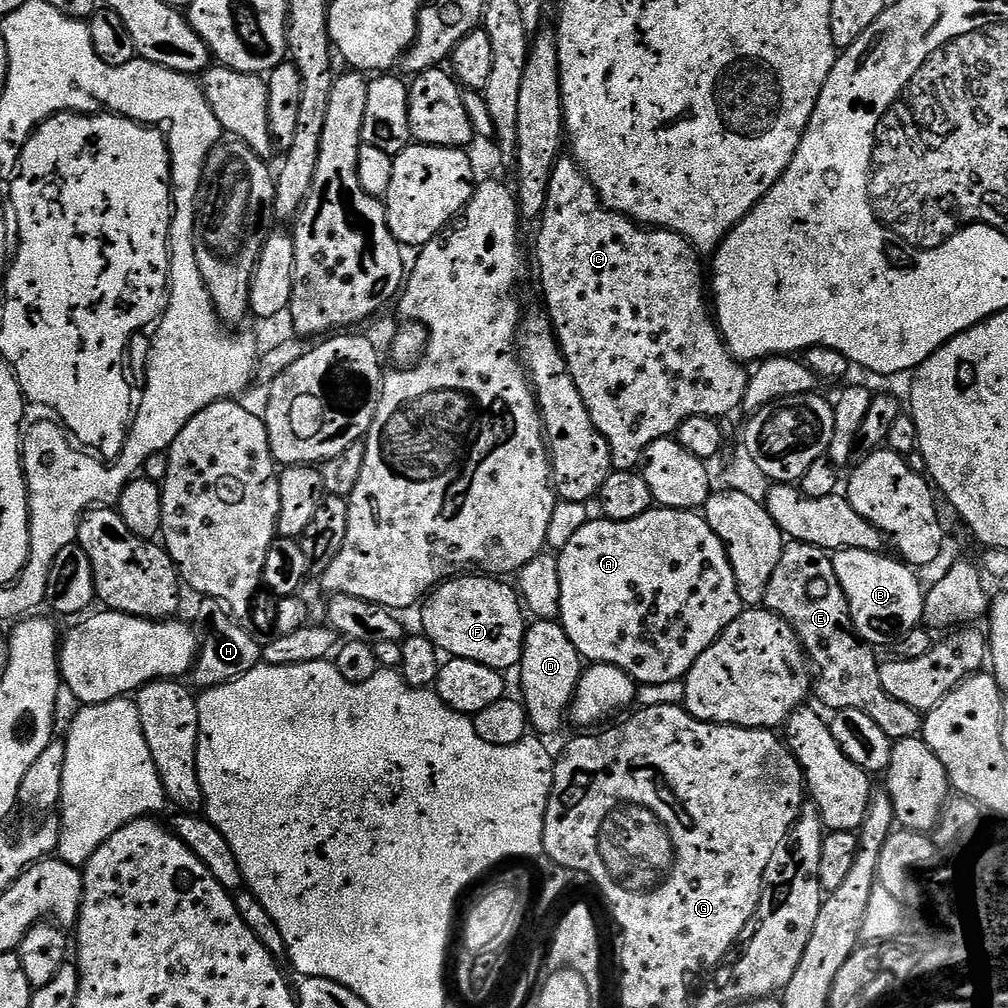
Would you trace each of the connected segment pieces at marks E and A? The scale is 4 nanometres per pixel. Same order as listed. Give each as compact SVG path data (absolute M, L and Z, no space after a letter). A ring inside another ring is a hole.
M797 540L785 543L782 558L778 558L778 566L774 575L770 577L770 586L766 586L763 607L768 611L776 613L795 630L800 644L804 647L804 653L814 669L814 696L817 696L826 707L832 708L833 713L846 710L862 710L871 720L882 729L894 742L920 736L924 726L924 716L906 702L898 702L882 686L880 677L881 661L876 660L873 645L867 644L859 634L856 633L854 622L850 618L850 610L846 602L846 594L838 582L838 574L834 574L832 556L823 548L813 544L803 544Z
M653 506L648 511L638 514L638 518L630 518L626 522L595 519L589 524L582 525L565 542L564 549L558 552L558 577L561 583L561 610L558 622L566 630L570 642L574 642L574 646L580 651L585 661L618 666L640 686L683 680L694 666L694 662L698 662L700 655L724 633L726 626L730 626L730 622L734 622L734 618L738 618L741 614L740 595L734 578L734 570L728 561L728 551L724 549L724 544L718 538L718 534L710 530L703 515L696 510Z

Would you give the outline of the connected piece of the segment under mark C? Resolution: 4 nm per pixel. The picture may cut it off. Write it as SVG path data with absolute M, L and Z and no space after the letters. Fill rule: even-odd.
M561 155L557 160L554 170L548 179L548 193L546 194L546 206L544 207L543 216L539 217L538 225L540 229L536 232L536 268L540 271L540 288L544 291L544 304L546 315L552 321L552 331L556 333L556 341L560 343L560 348L564 351L564 360L568 363L570 374L574 378L574 386L578 386L578 394L582 394L582 402L586 402L586 410L590 414L590 418L594 422L594 426L602 434L602 438L606 438L606 442L612 451L612 467L618 472L631 472L640 463L640 459L644 457L646 446L650 446L659 440L667 440L675 437L676 432L682 426L682 422L686 418L694 418L695 416L711 416L713 418L725 418L731 414L735 408L739 409L744 402L744 395L746 394L746 386L748 385L748 377L750 375L749 369L745 367L741 361L733 358L728 352L727 346L724 345L724 337L720 334L720 327L716 325L713 313L710 311L710 300L706 295L706 272L700 269L701 253L686 237L677 232L671 232L669 228L649 228L643 224L637 224L635 220L631 220L629 216L624 216L620 212L613 212L612 209L607 208L600 200L600 196L596 193L596 188L588 181L588 174L580 169L579 164L572 159L571 155Z

